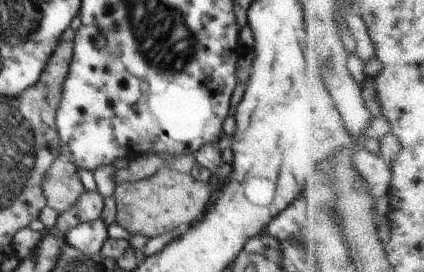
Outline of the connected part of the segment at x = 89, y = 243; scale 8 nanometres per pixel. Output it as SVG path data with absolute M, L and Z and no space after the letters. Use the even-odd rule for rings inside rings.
M101 218L80 224L68 230L65 235L66 243L81 250L85 256L97 254L105 244L107 237L109 237L108 227Z

